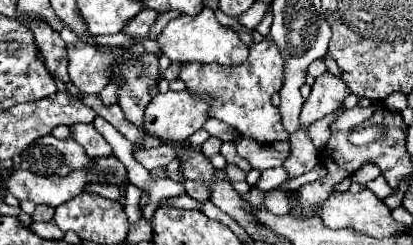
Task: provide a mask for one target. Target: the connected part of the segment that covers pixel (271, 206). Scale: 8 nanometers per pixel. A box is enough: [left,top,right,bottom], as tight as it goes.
[265,189,289,215]

